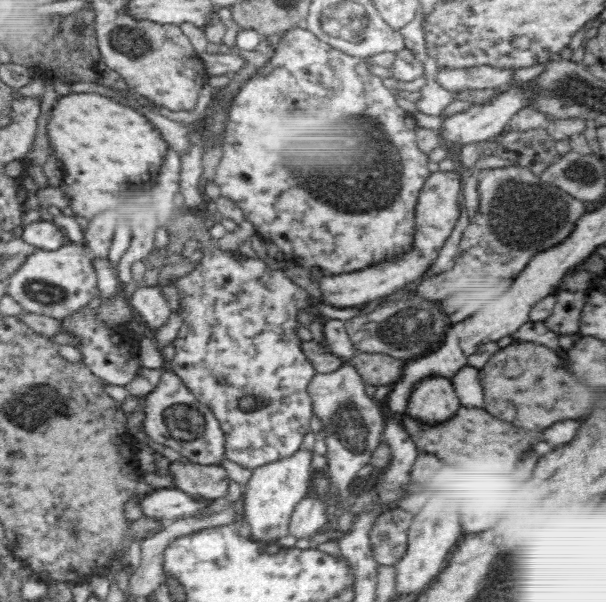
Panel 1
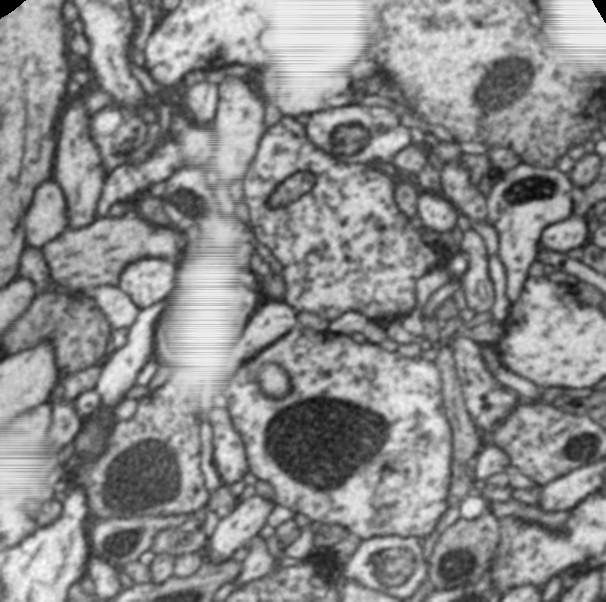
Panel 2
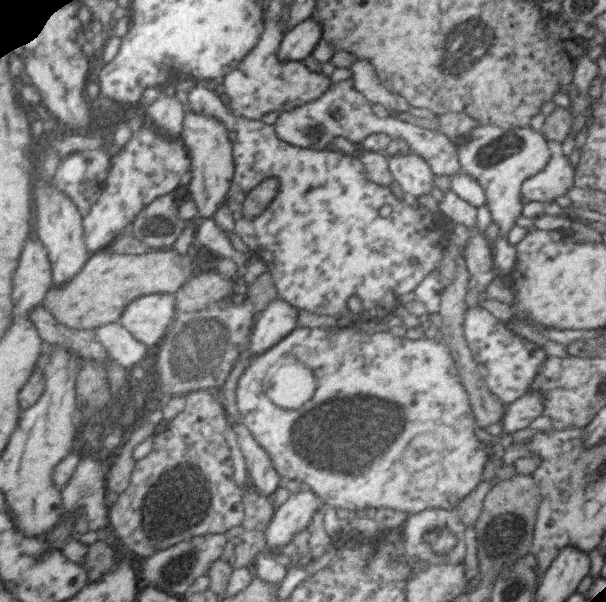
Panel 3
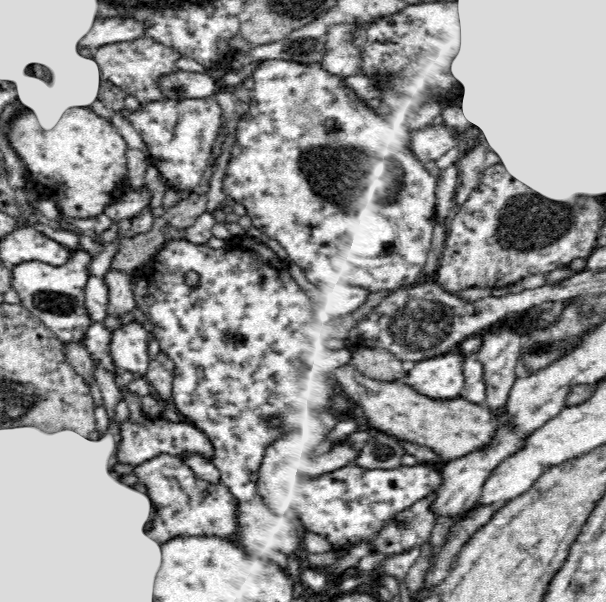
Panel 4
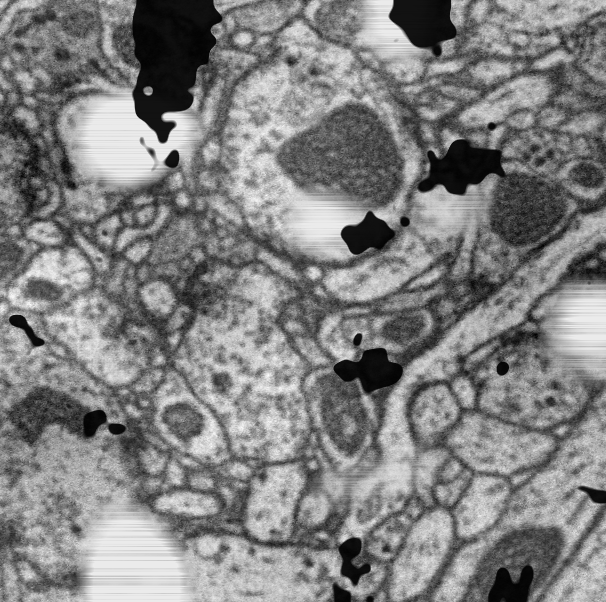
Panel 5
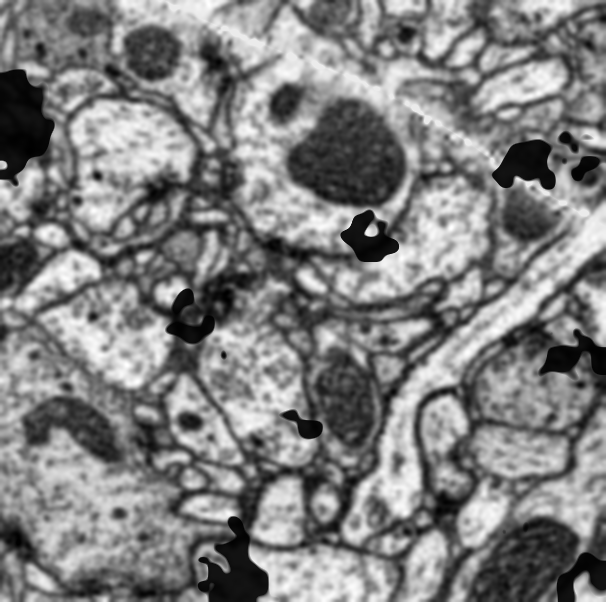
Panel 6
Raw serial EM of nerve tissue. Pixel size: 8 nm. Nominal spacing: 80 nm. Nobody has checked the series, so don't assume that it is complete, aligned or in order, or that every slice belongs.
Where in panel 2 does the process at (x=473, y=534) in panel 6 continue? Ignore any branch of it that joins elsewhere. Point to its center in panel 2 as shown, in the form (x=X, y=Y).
(x=44, y=219)

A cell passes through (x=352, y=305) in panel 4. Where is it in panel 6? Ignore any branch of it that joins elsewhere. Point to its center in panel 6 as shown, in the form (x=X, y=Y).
(x=447, y=227)

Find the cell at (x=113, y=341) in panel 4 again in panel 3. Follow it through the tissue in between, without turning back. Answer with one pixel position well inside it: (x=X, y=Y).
(x=412, y=173)

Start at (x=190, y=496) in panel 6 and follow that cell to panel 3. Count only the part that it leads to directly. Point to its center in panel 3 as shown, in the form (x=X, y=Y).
(x=298, y=43)

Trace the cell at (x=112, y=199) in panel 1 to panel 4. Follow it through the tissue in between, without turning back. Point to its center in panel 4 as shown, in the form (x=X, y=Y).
(x=73, y=158)

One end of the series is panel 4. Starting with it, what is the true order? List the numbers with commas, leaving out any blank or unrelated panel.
4, 3, 2, 1, 5, 6

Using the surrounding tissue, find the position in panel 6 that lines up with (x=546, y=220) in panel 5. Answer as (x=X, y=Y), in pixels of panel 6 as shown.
(x=555, y=221)

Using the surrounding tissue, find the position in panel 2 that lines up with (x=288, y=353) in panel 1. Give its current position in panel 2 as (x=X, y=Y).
(x=292, y=248)

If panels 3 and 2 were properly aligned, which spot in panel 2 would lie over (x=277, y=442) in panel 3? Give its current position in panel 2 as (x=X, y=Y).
(x=250, y=434)

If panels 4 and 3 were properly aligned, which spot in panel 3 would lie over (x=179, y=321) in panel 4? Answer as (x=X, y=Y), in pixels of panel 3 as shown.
(x=388, y=214)

